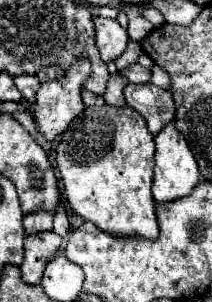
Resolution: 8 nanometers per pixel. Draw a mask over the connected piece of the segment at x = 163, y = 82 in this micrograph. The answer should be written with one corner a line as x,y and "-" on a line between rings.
154,64
152,67
152,85
158,85
162,89
170,89
170,77
168,77
168,73
164,73
164,69
158,67
157,64

